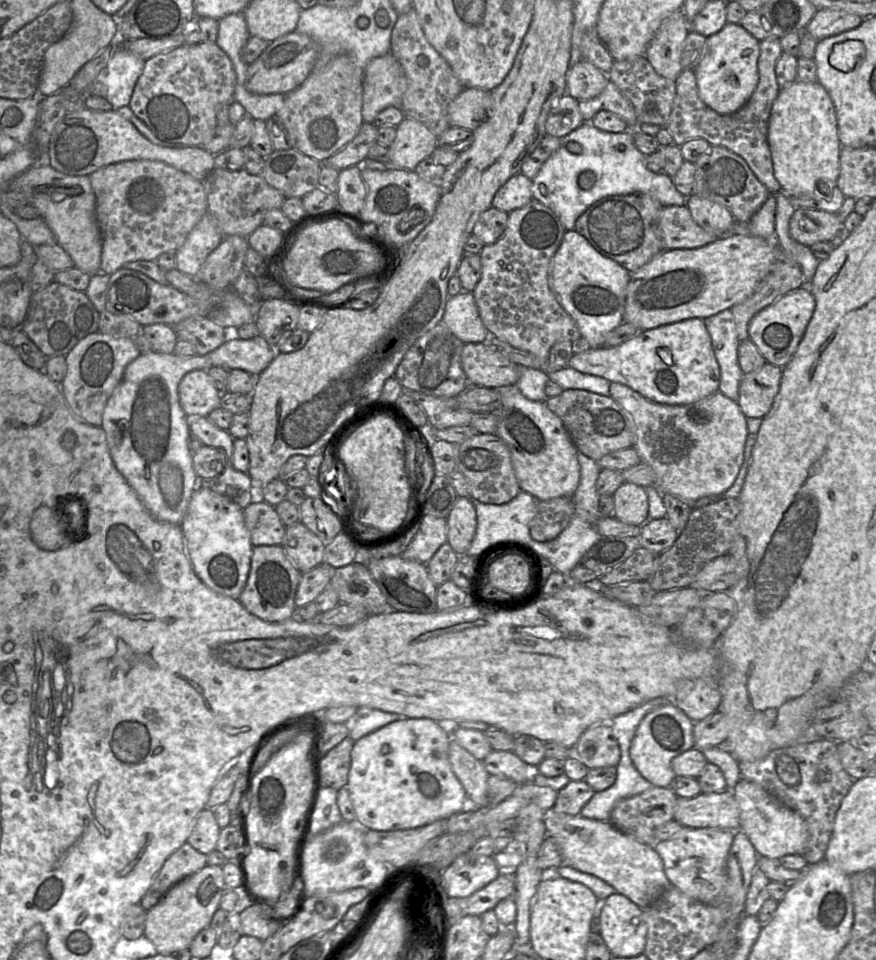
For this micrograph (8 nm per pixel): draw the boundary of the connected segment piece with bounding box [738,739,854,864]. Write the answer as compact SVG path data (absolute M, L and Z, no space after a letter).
M820 739L778 748L762 759L738 762L738 768L741 778L759 784L804 819L809 839L802 856L808 864L822 861L832 834L836 812L854 782L841 765L837 743Z

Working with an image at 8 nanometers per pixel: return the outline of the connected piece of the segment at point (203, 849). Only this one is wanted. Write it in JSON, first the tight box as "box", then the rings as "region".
{"box":[187,807,220,855],"region":[[[205,807],[197,815],[187,842],[196,850],[207,855],[216,849],[220,829],[213,810]]]}

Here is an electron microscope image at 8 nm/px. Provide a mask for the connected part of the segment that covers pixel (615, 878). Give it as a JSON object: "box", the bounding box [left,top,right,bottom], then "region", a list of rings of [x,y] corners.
{"box":[546,811,671,909],"region":[[[546,811],[546,836],[551,837],[558,845],[565,866],[574,868],[600,878],[619,894],[626,896],[638,907],[645,909],[654,904],[671,884],[664,873],[663,862],[653,845],[639,842],[615,828],[609,821],[584,818],[581,815],[568,815]]]}

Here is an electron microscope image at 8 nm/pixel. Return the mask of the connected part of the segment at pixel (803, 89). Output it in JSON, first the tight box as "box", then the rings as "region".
{"box":[768,79,842,199],"region":[[[797,79],[780,89],[770,113],[768,144],[772,155],[774,176],[788,199],[790,196],[813,196],[815,188],[823,198],[829,196],[826,194],[830,194],[832,188],[823,181],[837,182],[840,174],[842,144],[838,137],[834,104],[826,89],[818,81],[808,83]]]}

